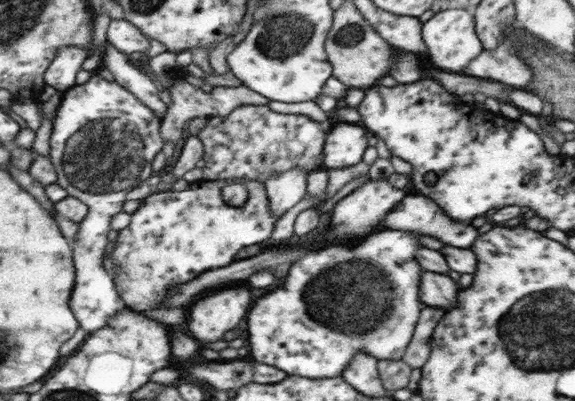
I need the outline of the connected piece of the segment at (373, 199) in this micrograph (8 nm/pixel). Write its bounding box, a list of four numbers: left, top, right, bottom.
[330,179,404,243]

